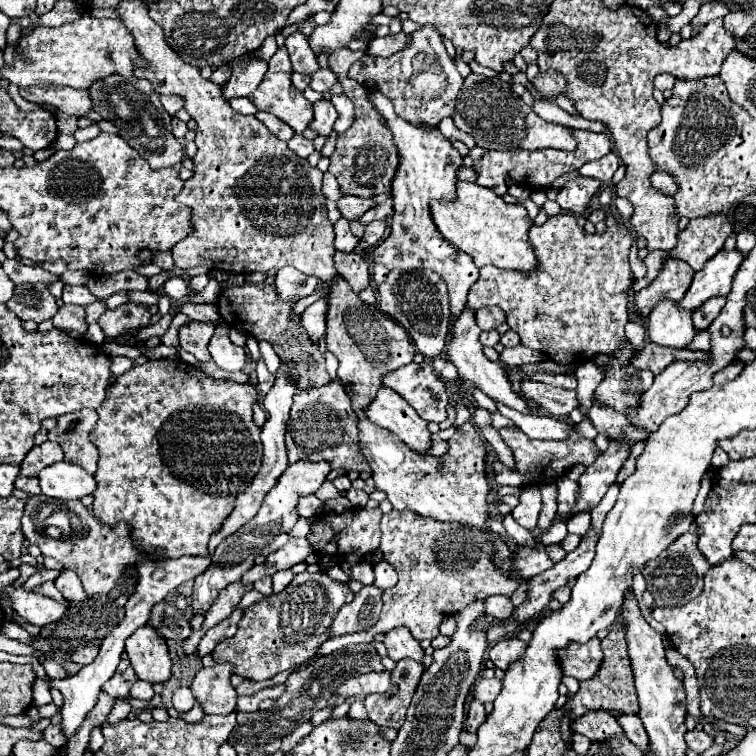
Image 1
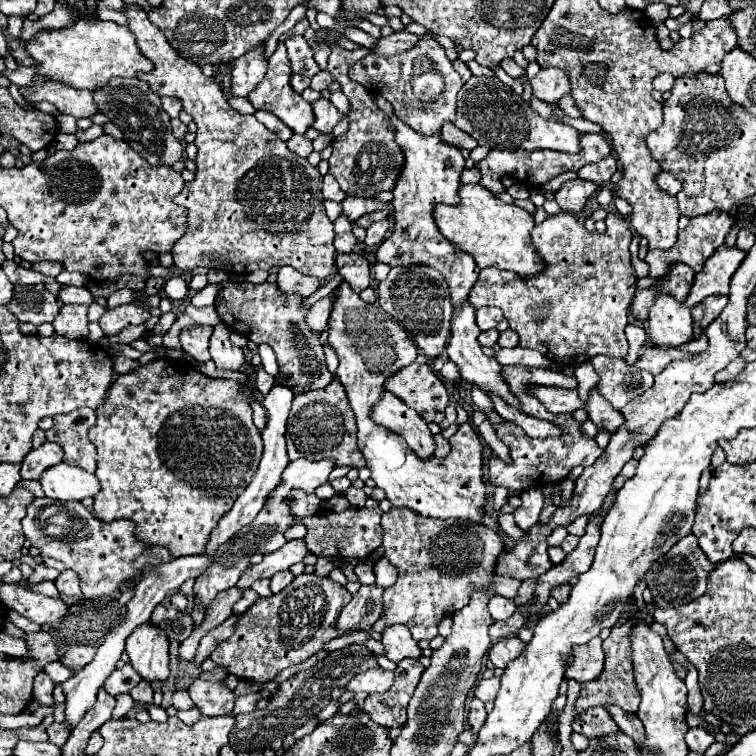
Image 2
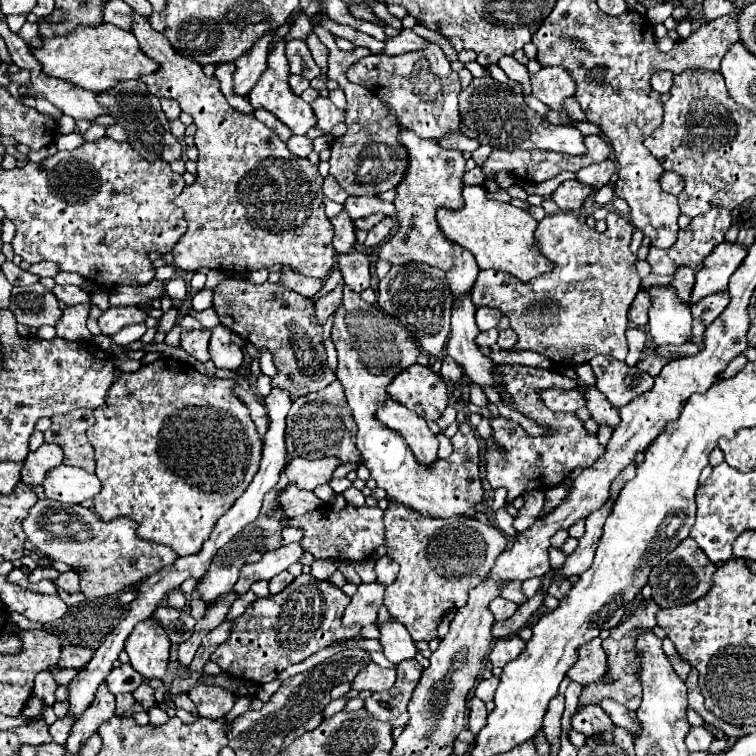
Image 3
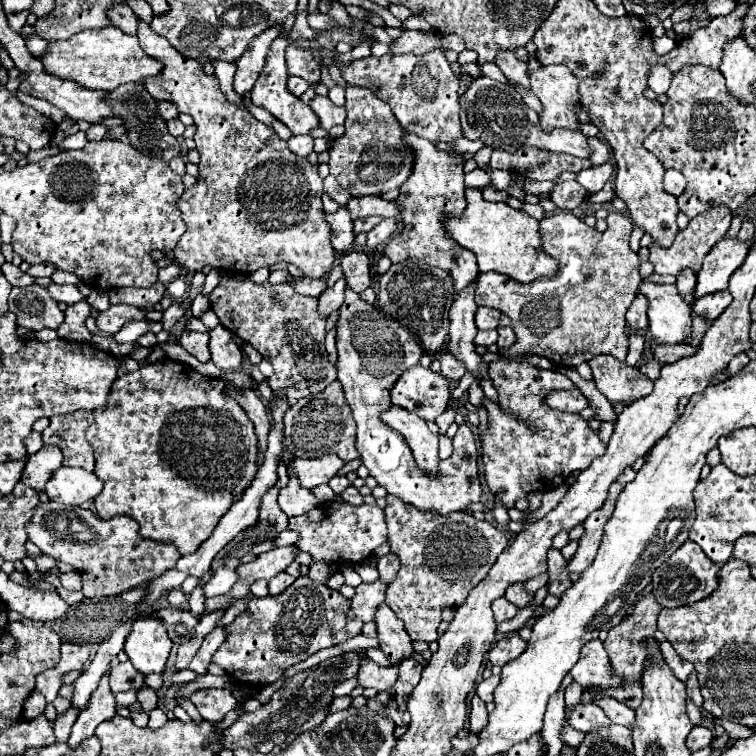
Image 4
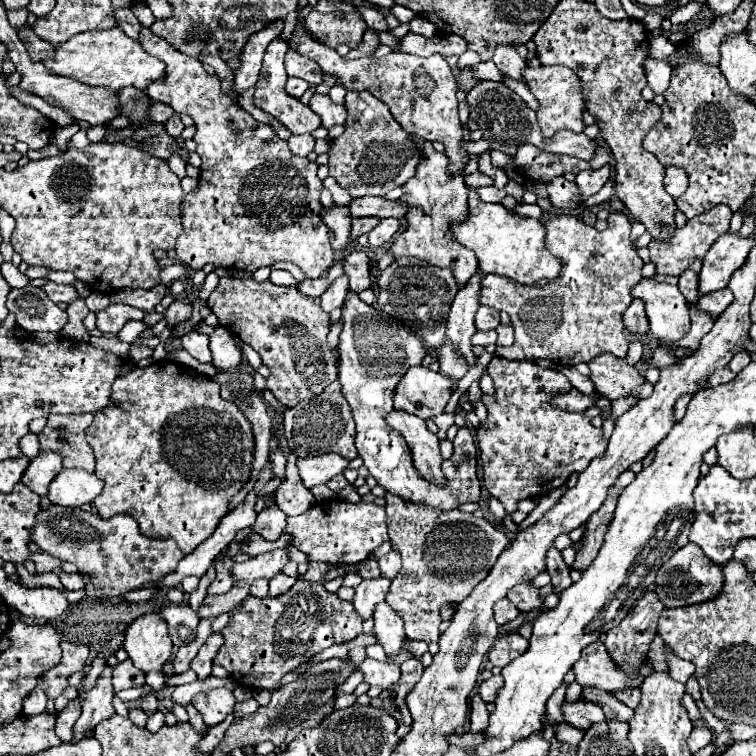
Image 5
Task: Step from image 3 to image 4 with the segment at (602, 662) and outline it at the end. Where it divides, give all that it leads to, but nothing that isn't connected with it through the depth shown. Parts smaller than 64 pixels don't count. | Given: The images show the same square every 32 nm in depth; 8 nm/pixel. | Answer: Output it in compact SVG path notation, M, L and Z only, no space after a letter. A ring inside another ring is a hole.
M592 640L584 644L584 648L580 650L580 660L570 670L570 676L582 688L588 688L590 684L596 686L620 684L618 676L612 676L612 668L608 664L608 654L602 646L602 640Z

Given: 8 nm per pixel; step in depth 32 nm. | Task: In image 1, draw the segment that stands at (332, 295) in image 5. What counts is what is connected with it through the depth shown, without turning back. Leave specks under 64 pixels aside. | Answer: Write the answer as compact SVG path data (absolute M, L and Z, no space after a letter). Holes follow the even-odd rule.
M324 298L314 302L312 306L308 306L300 314L300 326L304 328L304 332L308 334L308 340L312 344L320 344L322 342L324 330L326 330L326 306L324 306Z

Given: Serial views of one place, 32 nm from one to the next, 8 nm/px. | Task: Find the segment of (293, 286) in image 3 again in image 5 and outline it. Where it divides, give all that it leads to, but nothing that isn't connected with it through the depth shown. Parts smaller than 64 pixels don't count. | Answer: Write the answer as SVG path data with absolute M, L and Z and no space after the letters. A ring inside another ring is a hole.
M320 276L320 278L316 278L316 280L306 278L306 280L298 282L296 290L298 290L300 294L306 294L306 296L322 296L328 286L330 286L328 278L326 278L326 276Z

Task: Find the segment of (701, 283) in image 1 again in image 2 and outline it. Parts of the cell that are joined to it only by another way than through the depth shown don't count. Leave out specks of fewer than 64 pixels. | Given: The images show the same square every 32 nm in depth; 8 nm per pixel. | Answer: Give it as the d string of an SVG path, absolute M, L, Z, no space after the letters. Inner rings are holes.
M726 248L714 252L704 268L694 278L694 284L690 288L690 294L684 300L686 308L694 308L700 302L704 302L712 294L728 294L730 290L730 278L738 270L738 266L744 260L744 252L738 248Z

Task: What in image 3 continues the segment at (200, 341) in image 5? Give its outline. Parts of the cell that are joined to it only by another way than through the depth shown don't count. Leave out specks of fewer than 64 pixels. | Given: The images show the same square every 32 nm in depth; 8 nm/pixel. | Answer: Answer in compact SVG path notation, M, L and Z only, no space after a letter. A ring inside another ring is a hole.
M202 328L202 330L190 330L182 336L180 346L194 356L198 362L208 362L210 360L210 352L208 352L208 340L210 340L210 328Z

